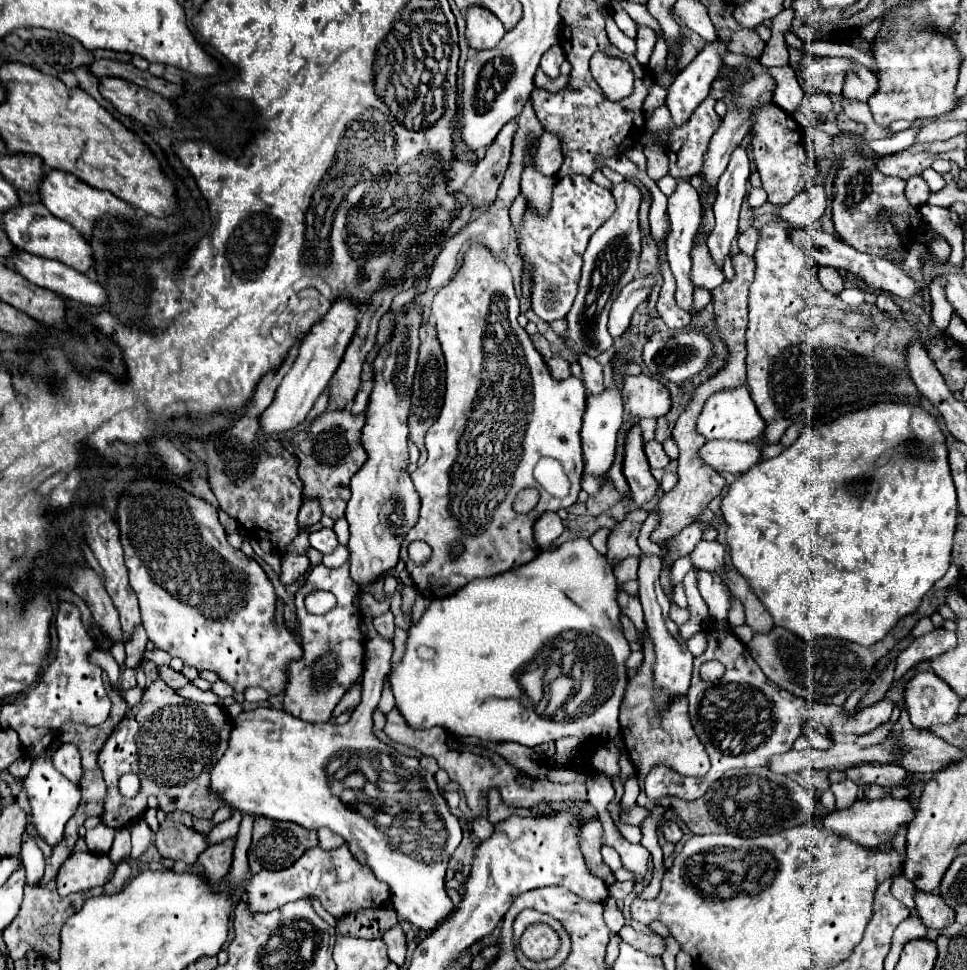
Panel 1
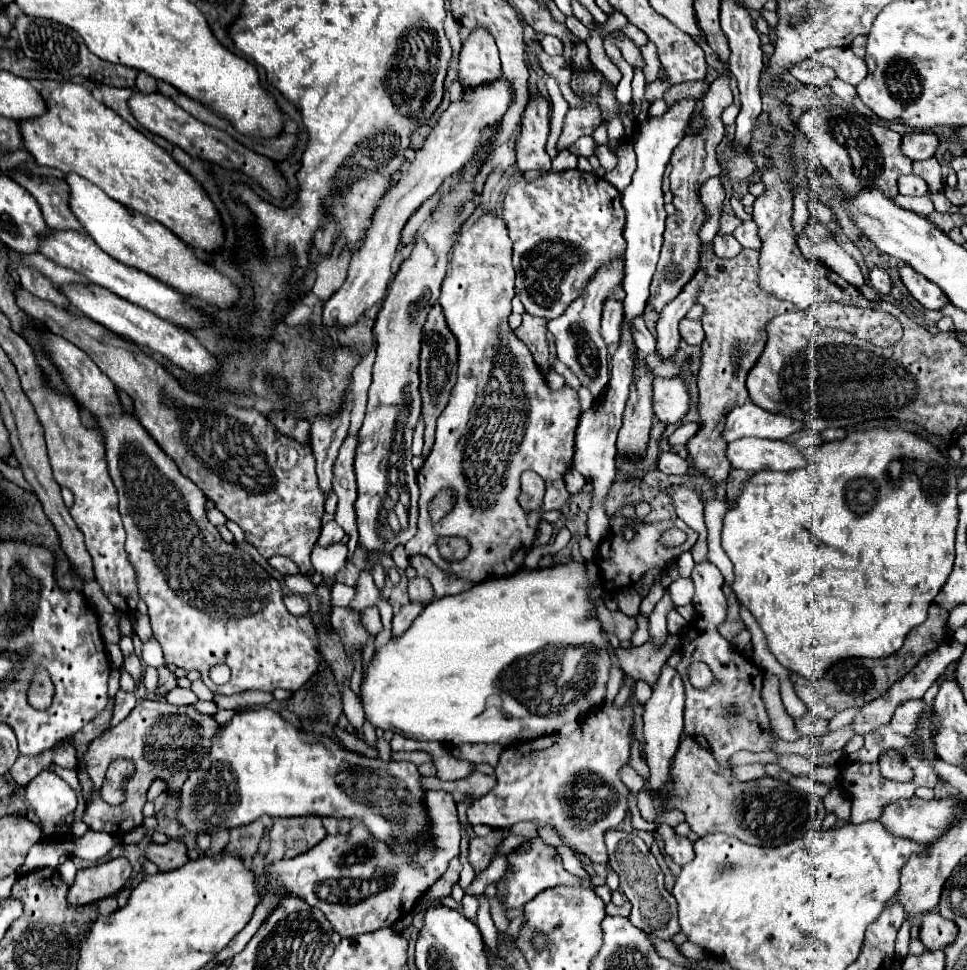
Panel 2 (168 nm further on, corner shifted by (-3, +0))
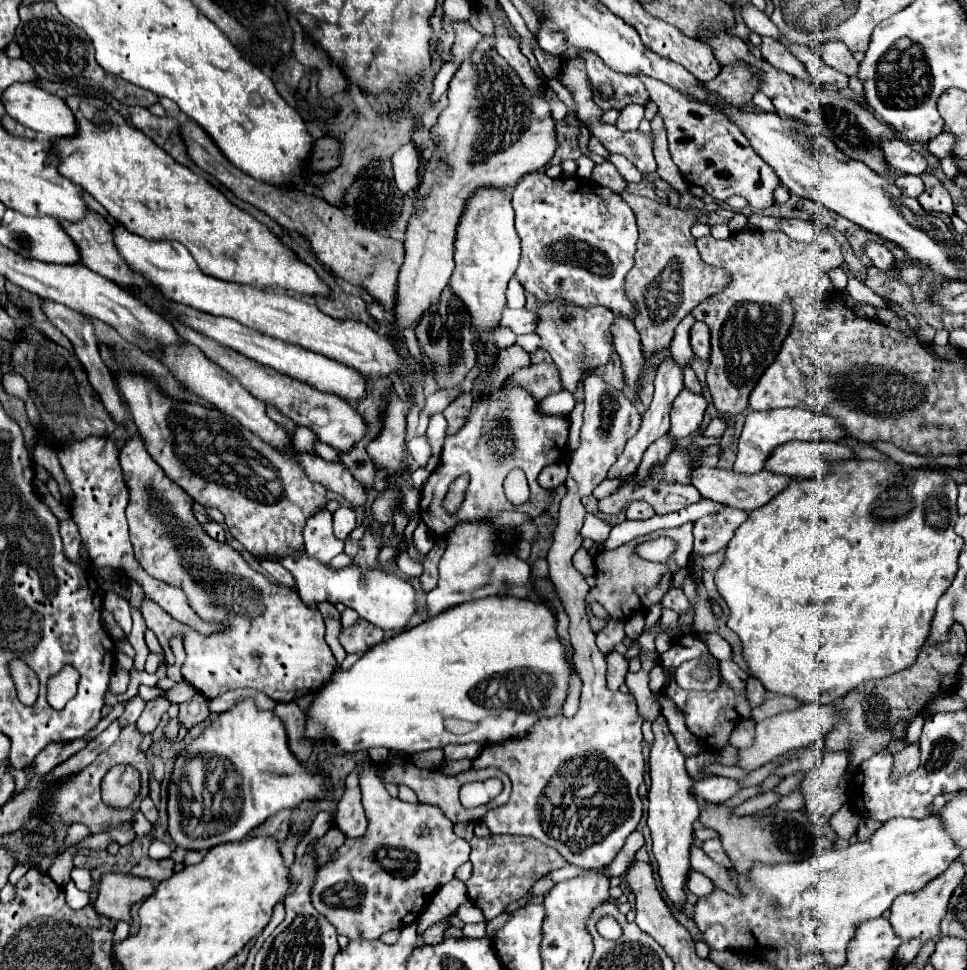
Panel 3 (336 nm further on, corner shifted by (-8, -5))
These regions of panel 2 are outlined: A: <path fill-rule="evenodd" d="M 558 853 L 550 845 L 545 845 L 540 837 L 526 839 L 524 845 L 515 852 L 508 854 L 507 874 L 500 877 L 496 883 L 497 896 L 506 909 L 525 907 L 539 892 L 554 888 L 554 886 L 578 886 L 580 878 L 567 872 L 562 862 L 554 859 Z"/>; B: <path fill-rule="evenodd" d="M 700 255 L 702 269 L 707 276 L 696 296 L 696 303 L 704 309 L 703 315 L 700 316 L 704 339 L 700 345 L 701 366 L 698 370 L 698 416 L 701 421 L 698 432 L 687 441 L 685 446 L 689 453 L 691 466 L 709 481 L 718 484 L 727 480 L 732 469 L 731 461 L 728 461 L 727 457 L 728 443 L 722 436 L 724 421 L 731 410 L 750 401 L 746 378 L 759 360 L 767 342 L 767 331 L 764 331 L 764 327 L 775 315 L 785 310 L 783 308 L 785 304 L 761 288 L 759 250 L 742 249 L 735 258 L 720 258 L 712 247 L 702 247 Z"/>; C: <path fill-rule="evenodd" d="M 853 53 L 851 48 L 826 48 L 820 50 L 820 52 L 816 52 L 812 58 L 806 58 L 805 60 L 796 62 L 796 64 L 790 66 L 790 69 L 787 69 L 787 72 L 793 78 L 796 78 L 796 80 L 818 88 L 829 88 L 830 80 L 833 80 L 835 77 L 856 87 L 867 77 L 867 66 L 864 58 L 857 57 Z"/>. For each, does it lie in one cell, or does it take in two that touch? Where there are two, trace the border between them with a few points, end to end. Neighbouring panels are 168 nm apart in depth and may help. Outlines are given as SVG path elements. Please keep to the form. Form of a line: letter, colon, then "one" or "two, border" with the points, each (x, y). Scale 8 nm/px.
A: one
B: one
C: two, border (813, 57), (820, 63), (828, 66), (836, 76)

